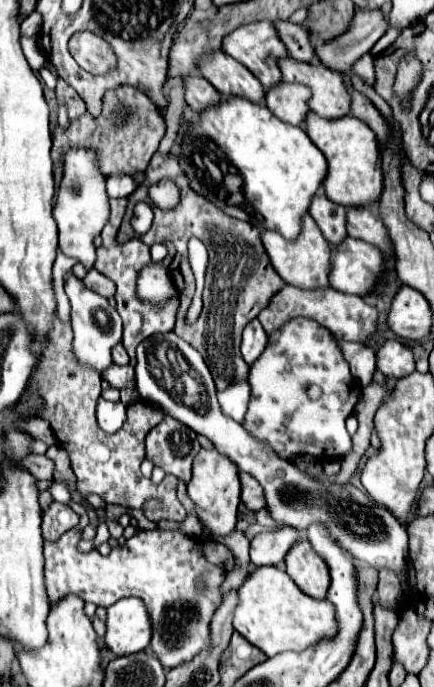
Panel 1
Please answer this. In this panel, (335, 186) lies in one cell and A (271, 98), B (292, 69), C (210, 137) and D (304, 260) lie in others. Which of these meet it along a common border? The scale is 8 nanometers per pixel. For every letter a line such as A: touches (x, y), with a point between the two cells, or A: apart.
A: touches (306, 118)
B: touches (326, 118)
C: touches (321, 152)
D: apart

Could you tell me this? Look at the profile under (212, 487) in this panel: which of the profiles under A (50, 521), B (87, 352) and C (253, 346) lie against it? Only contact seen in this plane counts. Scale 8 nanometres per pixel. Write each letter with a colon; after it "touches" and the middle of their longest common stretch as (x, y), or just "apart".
A: apart
B: apart
C: apart

